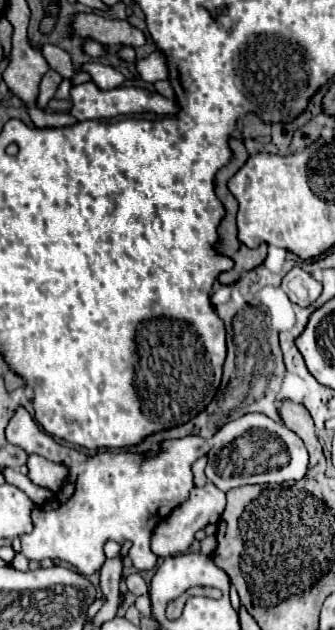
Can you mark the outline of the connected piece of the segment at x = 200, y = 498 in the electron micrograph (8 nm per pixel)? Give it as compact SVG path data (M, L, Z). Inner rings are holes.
M207 483L205 487L195 487L189 501L179 505L163 523L157 525L157 529L151 535L151 551L163 559L169 555L185 553L191 547L191 543L195 541L195 533L201 527L205 527L207 523L215 523L219 519L219 515L223 513L223 509L225 509L225 493L219 491L213 483Z

